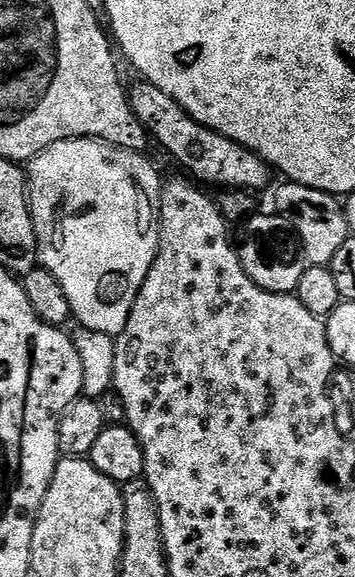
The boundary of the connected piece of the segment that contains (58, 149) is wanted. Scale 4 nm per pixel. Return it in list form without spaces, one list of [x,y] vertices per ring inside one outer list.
[[[86,138],[84,140],[64,140],[63,142],[55,142],[46,152],[40,152],[34,160],[28,161],[27,164],[27,187],[29,190],[29,213],[33,219],[33,229],[37,235],[37,254],[39,257],[40,267],[46,268],[51,274],[55,274],[55,278],[59,278],[59,286],[63,286],[63,290],[67,293],[67,302],[71,302],[71,310],[73,311],[72,319],[76,321],[80,327],[90,328],[91,330],[99,330],[99,334],[107,334],[116,338],[123,330],[123,326],[127,326],[127,318],[131,314],[131,306],[135,306],[135,298],[139,294],[139,290],[143,286],[143,282],[147,278],[147,274],[151,270],[151,266],[157,257],[157,247],[159,246],[159,238],[161,237],[161,185],[163,177],[153,169],[153,164],[148,160],[148,155],[140,152],[128,152],[126,148],[117,148],[115,145],[96,138]]]

